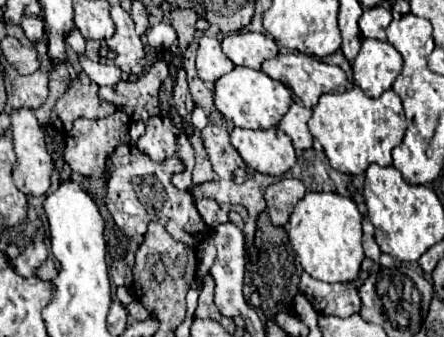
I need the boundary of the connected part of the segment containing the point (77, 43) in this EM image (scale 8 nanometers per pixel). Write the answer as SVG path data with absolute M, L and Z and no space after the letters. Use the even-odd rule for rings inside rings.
M73 29L73 33L69 35L67 43L69 43L69 47L71 47L77 55L85 55L85 37L83 37L77 29Z

